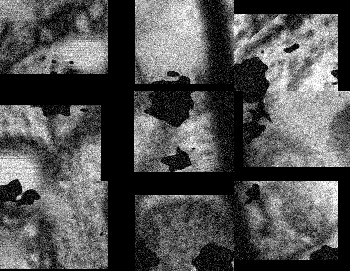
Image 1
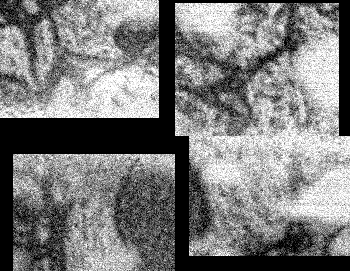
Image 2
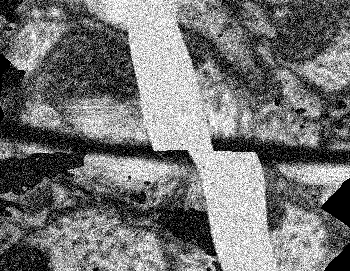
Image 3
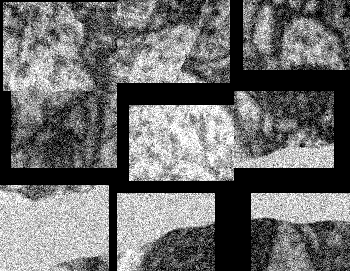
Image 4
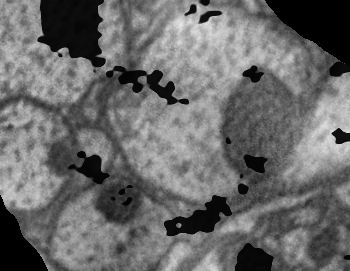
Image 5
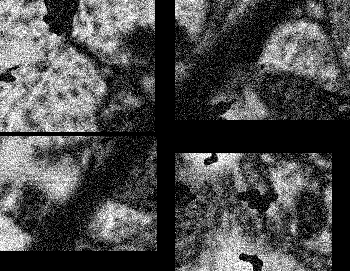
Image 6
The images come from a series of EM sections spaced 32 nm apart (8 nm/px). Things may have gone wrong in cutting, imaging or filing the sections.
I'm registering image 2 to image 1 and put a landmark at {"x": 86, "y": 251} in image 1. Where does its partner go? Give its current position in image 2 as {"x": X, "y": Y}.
{"x": 90, "y": 252}

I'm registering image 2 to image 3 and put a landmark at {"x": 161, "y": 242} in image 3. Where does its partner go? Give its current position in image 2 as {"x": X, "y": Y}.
{"x": 245, "y": 82}

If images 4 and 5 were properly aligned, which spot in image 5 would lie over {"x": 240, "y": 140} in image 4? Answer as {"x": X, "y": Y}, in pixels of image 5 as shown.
{"x": 254, "y": 199}

